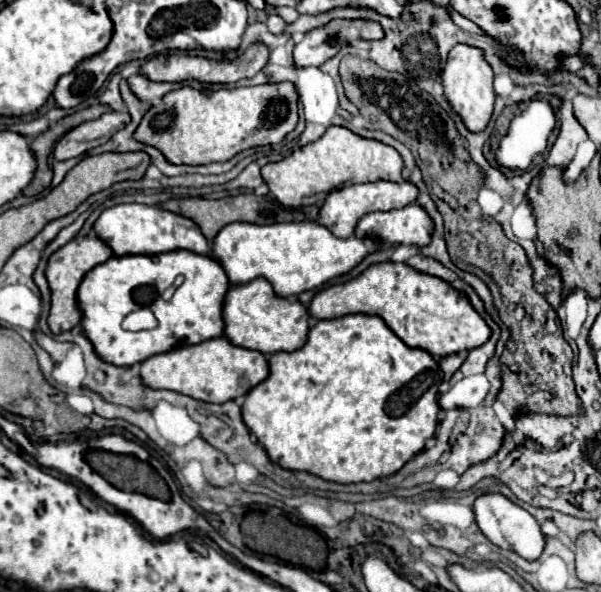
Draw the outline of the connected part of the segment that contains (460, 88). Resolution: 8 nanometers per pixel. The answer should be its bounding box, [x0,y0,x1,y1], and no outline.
[443,43,495,131]

